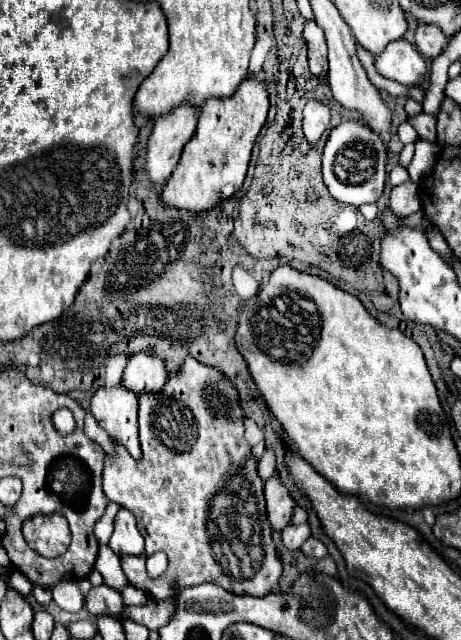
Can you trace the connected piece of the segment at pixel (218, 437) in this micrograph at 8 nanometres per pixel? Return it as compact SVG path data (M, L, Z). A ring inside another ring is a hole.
M186 356L180 370L166 380L164 390L144 392L138 396L138 402L142 458L134 460L116 442L116 456L106 454L104 460L102 488L108 500L136 516L136 526L146 540L146 554L164 552L168 556L168 570L158 578L150 578L144 558L122 556L120 564L128 582L156 600L168 598L172 584L182 590L184 586L214 582L232 594L244 594L248 592L246 588L252 588L252 596L266 596L276 590L282 576L282 560L266 518L264 482L258 476L256 458L244 438L244 412L236 386L214 366ZM208 524L218 524L218 528L208 530Z

